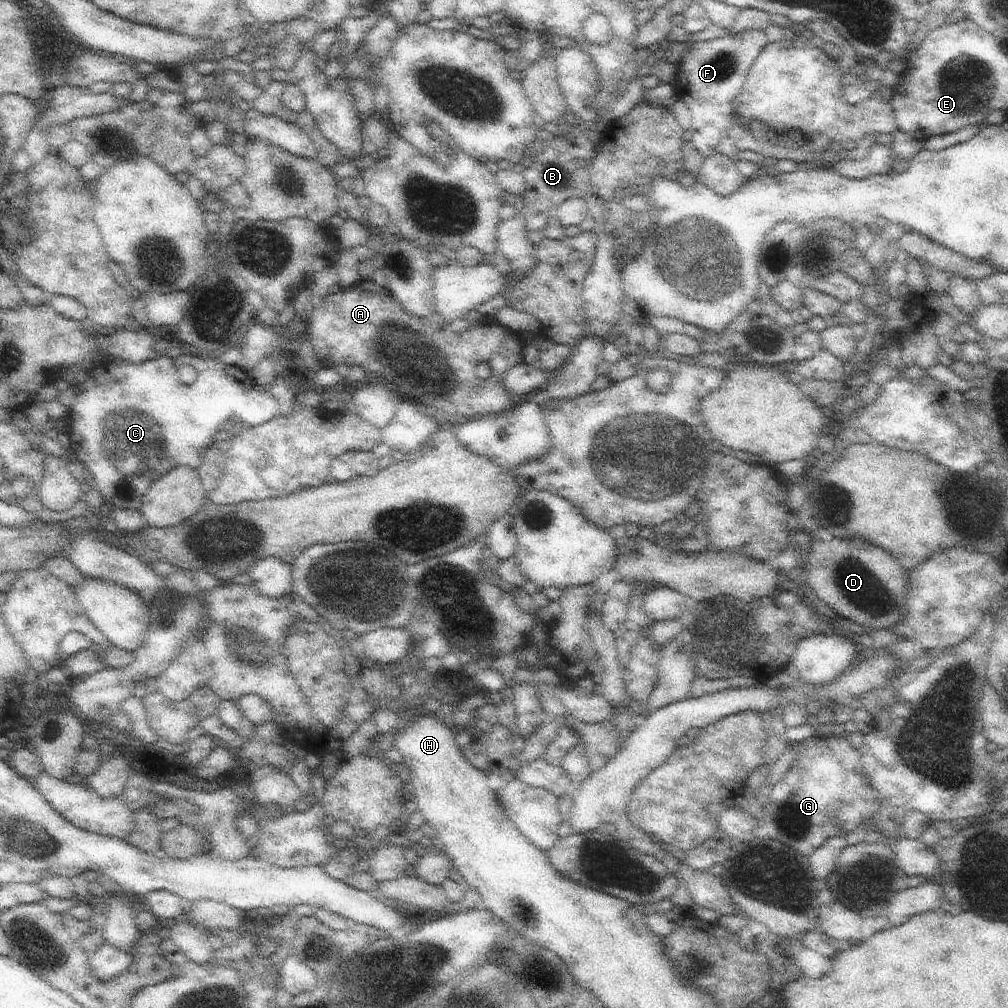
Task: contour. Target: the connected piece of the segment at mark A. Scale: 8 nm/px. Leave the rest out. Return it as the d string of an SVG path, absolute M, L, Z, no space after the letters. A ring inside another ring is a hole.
M371 279L363 281L359 280L357 283L352 284L352 286L344 287L336 293L328 294L324 299L322 306L313 309L309 316L307 338L307 347L311 348L311 350L315 352L316 357L324 364L325 367L338 366L338 364L347 364L349 367L359 365L365 368L367 376L370 372L374 372L374 374L382 374L382 376L386 376L388 380L394 380L394 382L396 382L396 388L394 389L396 392L401 394L401 397L403 398L402 402L406 400L414 400L414 398L416 398L416 400L420 400L420 392L422 392L422 405L426 405L426 407L430 406L429 410L434 411L436 414L440 414L440 412L438 412L438 408L440 408L440 410L444 410L444 412L442 412L442 418L446 419L453 418L456 414L462 414L462 416L485 417L489 414L500 414L502 411L506 411L508 408L511 408L513 402L510 400L509 394L503 387L503 376L511 366L514 366L517 362L523 360L525 351L523 349L525 341L521 335L515 334L510 329L504 328L494 316L482 315L481 319L478 322L471 324L469 329L465 332L455 333L450 329L450 325L442 318L442 316L436 312L424 318L418 318L410 313L407 313L392 293ZM482 362L486 362L491 370L491 376L487 379L479 378L476 375L476 368L478 368L478 364L482 364Z

